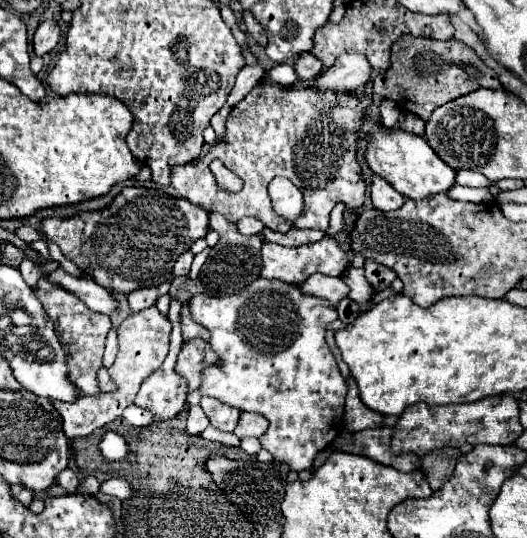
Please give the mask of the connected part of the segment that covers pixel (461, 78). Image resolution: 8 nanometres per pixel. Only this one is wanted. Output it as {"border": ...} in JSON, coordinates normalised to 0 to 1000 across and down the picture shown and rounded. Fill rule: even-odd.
{"border":[[[763,67],[744,86],[744,123],[706,149],[706,171],[748,186],[759,204],[812,223],[820,204],[907,164],[953,164],[945,141],[880,78]]]}

